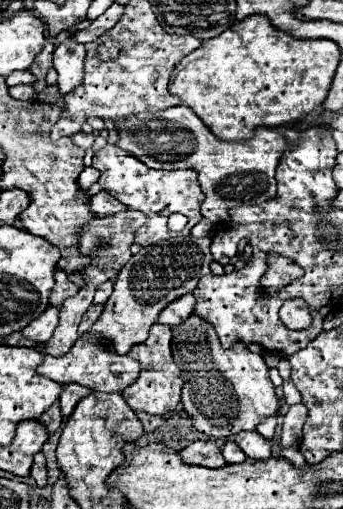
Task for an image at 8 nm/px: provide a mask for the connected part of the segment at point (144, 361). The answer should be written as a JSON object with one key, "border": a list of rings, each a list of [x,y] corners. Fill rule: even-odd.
{"border":[[[156,323],[156,331],[152,329],[152,335],[154,335],[152,339],[156,339],[156,341],[146,341],[146,343],[140,343],[130,349],[128,357],[140,361],[142,371],[140,371],[138,381],[134,385],[130,385],[122,395],[134,411],[144,411],[150,415],[166,415],[166,413],[174,411],[176,405],[180,403],[180,391],[182,391],[184,381],[180,377],[178,365],[174,363],[174,359],[170,355],[170,337],[172,337],[170,327]]]}

